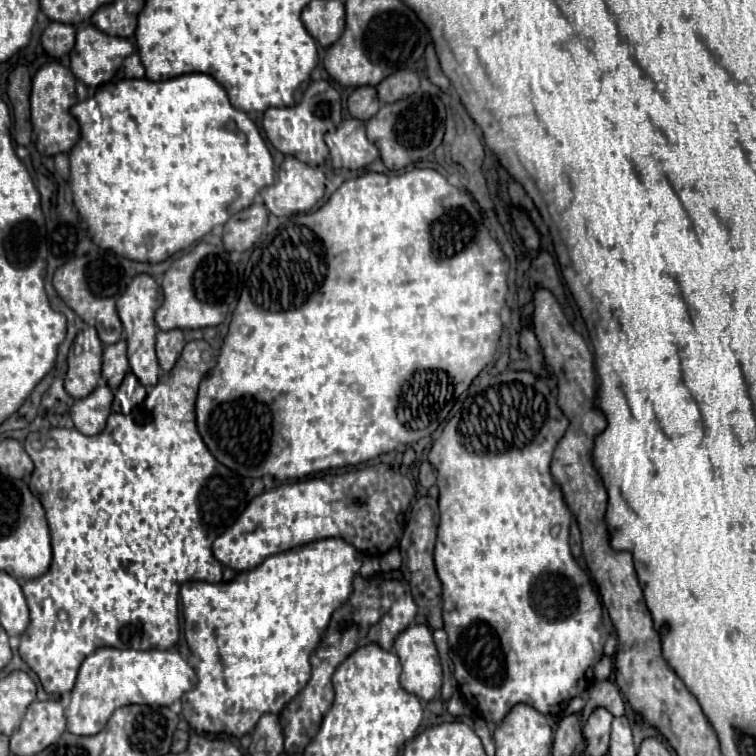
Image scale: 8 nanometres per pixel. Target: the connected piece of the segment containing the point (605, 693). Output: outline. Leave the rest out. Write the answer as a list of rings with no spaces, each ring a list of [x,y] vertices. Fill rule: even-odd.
[[[594,681],[590,685],[590,689],[588,689],[588,693],[590,693],[590,699],[588,699],[588,703],[586,703],[586,707],[584,707],[580,715],[581,728],[588,717],[592,715],[592,711],[598,709],[598,707],[608,709],[614,717],[624,715],[624,699],[614,683],[610,683],[610,681]]]

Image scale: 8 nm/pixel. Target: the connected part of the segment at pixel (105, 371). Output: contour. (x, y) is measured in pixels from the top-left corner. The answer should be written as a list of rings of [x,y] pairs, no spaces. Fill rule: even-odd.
[[[120,339],[114,345],[104,347],[102,357],[102,377],[110,385],[110,389],[116,389],[124,375],[128,373],[128,357],[126,357],[126,341]]]

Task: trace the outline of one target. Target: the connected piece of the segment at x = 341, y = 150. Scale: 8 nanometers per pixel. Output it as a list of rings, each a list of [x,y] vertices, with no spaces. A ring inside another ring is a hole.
[[[358,119],[344,121],[334,133],[326,133],[324,139],[336,167],[358,169],[378,157],[378,149],[366,139],[364,123]]]

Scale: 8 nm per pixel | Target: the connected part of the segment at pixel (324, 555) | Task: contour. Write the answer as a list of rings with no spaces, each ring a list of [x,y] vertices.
[[[322,539],[290,551],[270,555],[252,571],[238,573],[228,583],[188,581],[180,587],[184,605],[184,635],[196,657],[198,683],[182,697],[182,719],[198,733],[226,733],[242,737],[252,733],[264,713],[278,715],[284,705],[310,679],[310,653],[320,641],[330,615],[348,599],[352,577],[360,571],[364,555],[342,539]]]

